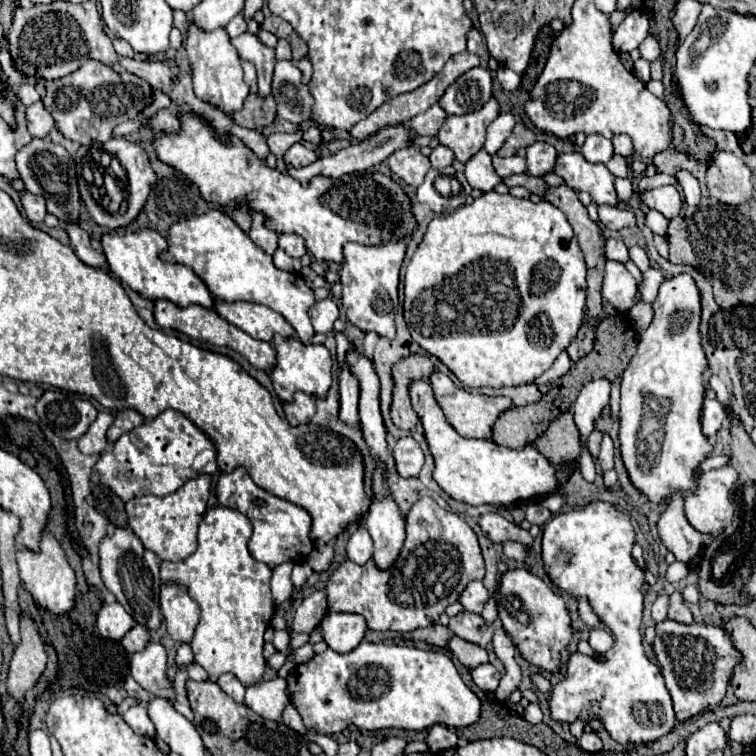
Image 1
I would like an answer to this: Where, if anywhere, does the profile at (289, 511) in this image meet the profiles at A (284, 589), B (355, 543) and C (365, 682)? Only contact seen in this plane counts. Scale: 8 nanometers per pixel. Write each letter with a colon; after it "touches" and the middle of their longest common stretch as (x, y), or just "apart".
A: touches (283, 562)
B: apart
C: apart

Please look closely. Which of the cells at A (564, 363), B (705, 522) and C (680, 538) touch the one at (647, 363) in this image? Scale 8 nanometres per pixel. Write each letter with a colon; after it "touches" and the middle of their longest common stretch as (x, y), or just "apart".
A: apart
B: touches (694, 486)
C: touches (671, 494)

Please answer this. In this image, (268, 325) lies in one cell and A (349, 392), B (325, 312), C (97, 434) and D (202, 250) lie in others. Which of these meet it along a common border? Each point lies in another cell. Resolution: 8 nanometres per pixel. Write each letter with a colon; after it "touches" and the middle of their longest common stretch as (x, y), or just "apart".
A: apart
B: apart
C: apart
D: touches (265, 306)

